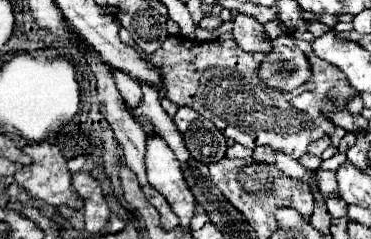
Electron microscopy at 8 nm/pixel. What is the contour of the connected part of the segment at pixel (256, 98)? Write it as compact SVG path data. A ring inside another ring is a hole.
M169 36L155 54L141 52L141 56L161 66L165 74L161 90L167 98L171 98L171 102L193 108L195 112L211 120L225 138L231 138L233 142L249 148L267 144L275 150L291 154L293 158L301 158L303 154L307 154L307 146L311 142L319 140L323 134L331 134L335 128L321 114L324 98L333 98L347 104L349 98L355 94L345 74L327 68L331 64L317 58L309 42L305 42L305 46L305 56L311 64L313 82L307 82L309 90L301 86L291 92L279 92L275 88L271 90L265 82L261 82L261 78L257 76L257 54L241 54L237 42L231 38L225 38L221 42L195 42L181 36Z

